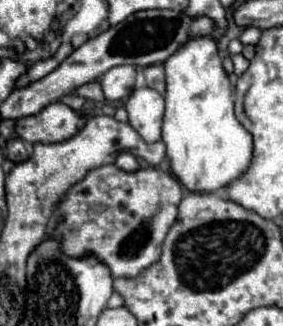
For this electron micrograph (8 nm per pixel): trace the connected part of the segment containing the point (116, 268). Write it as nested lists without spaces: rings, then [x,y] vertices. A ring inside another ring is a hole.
[[[108,164],[92,170],[68,190],[68,198],[58,206],[60,224],[54,236],[62,240],[64,254],[74,258],[94,254],[110,266],[114,278],[132,278],[158,262],[162,242],[178,216],[180,200],[182,184],[170,172],[160,168],[124,172]]]

